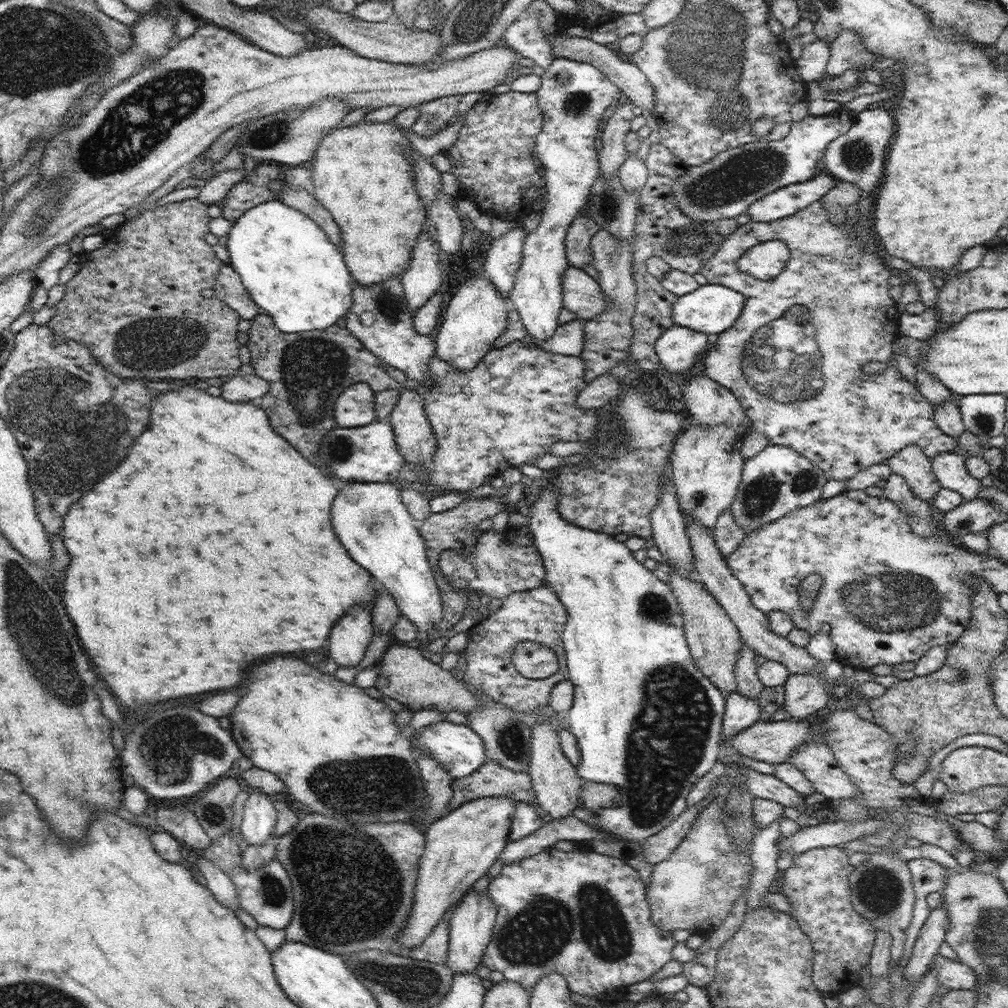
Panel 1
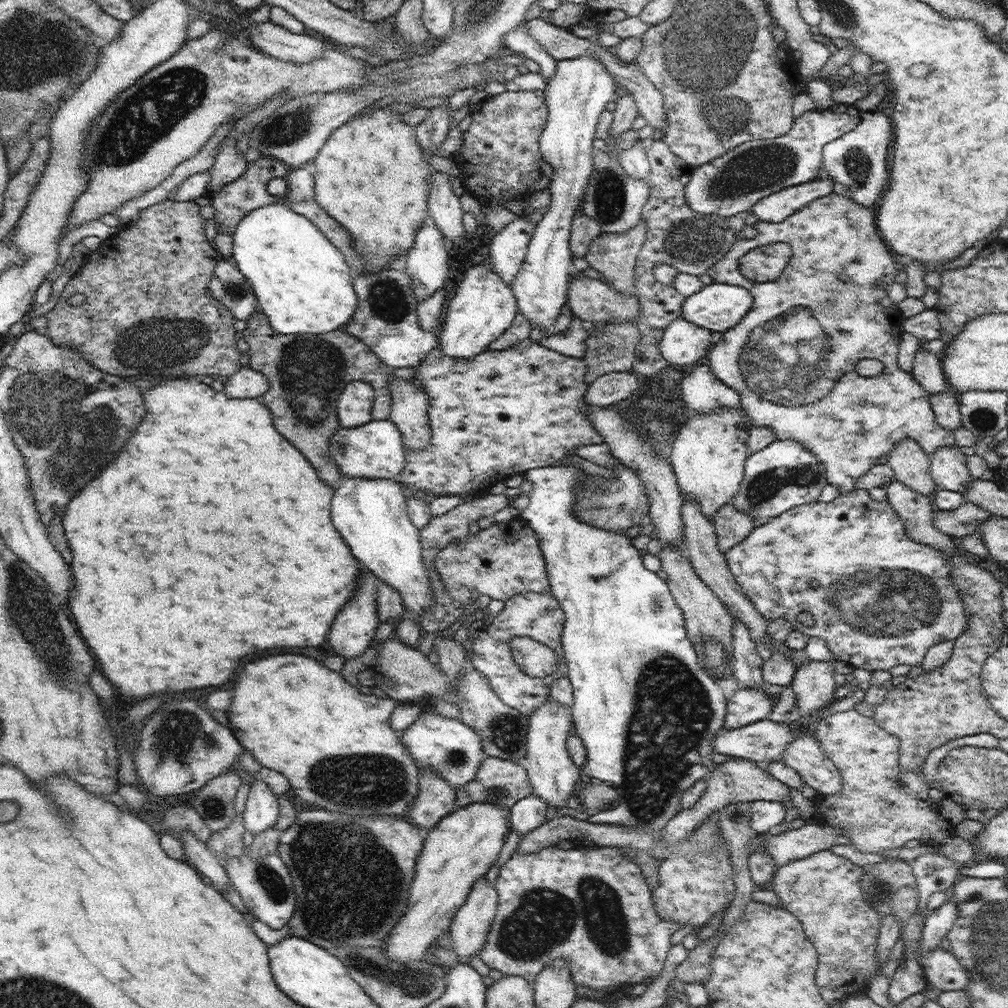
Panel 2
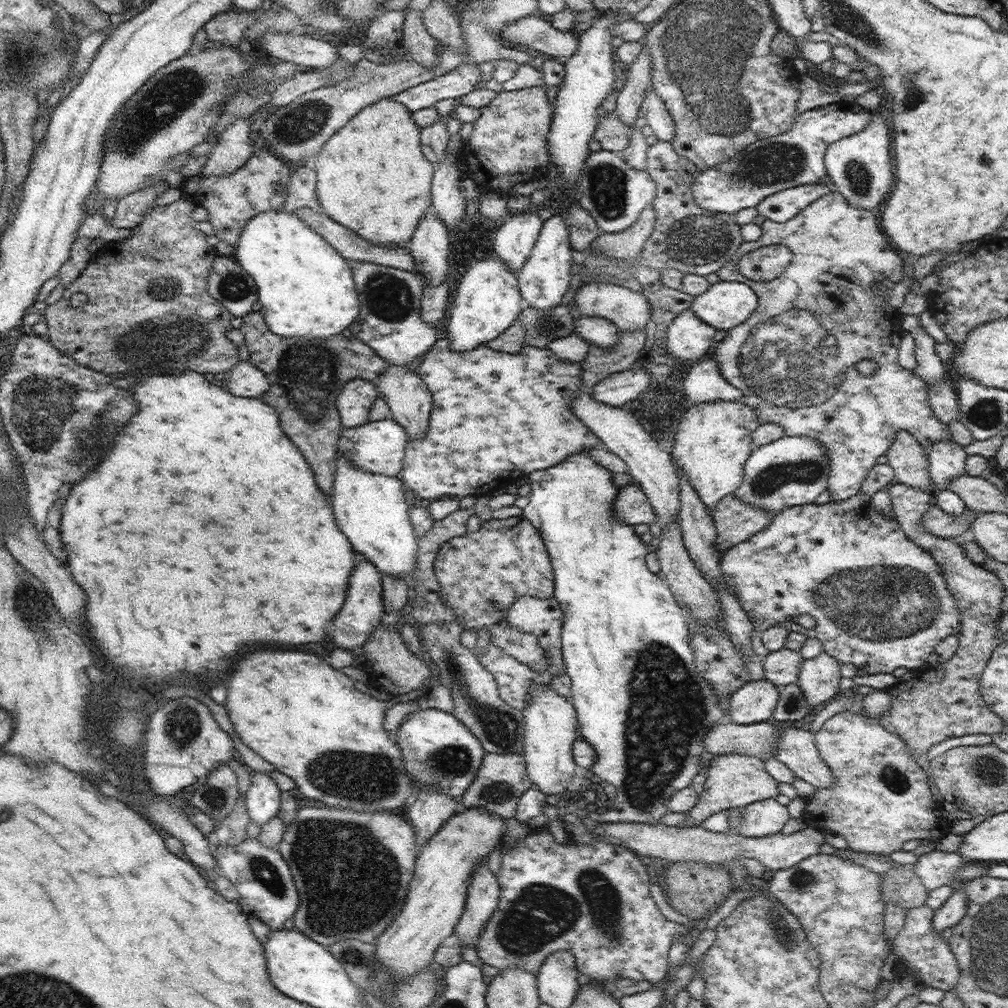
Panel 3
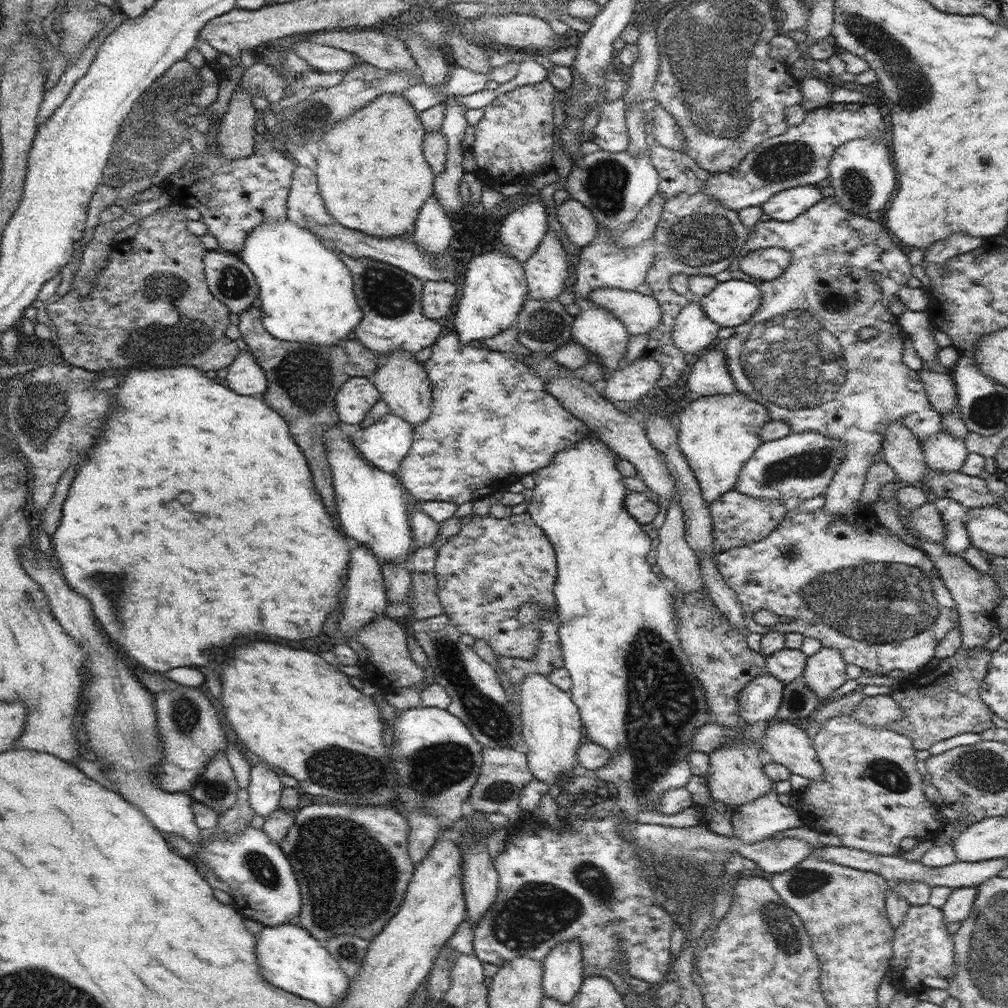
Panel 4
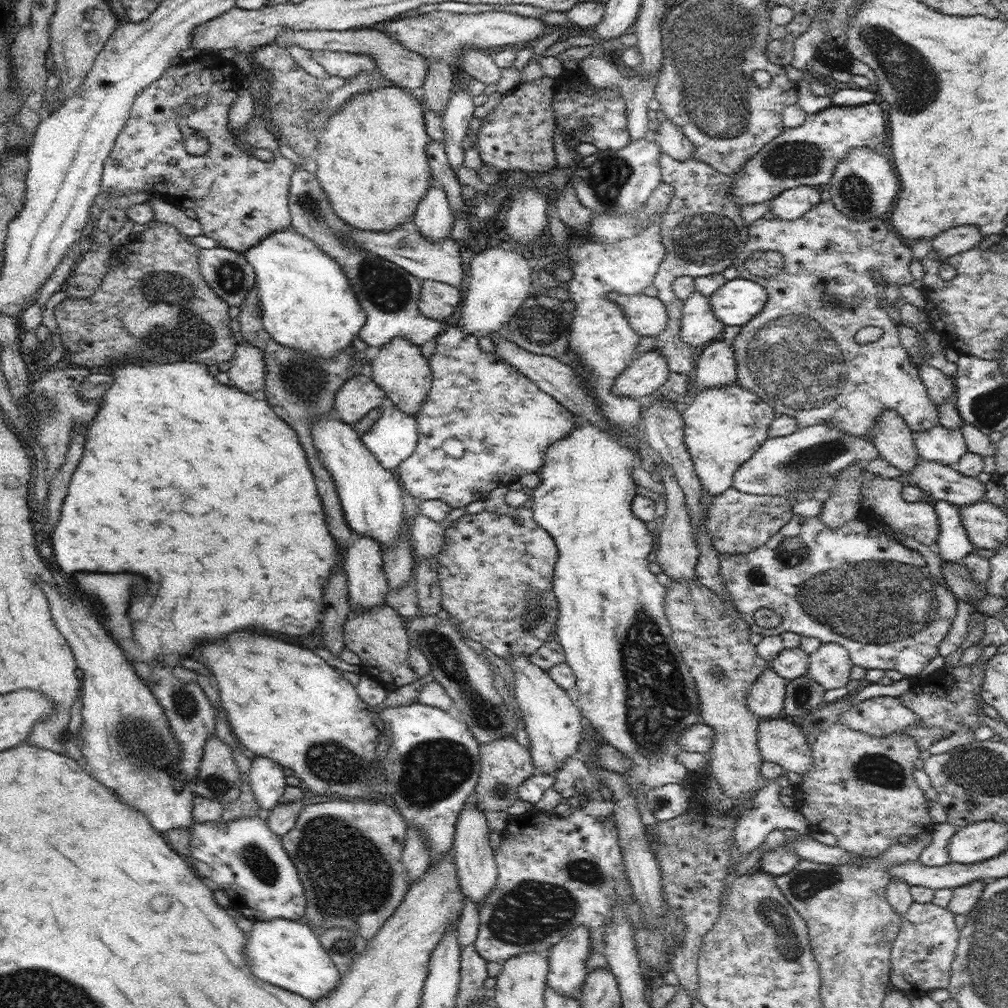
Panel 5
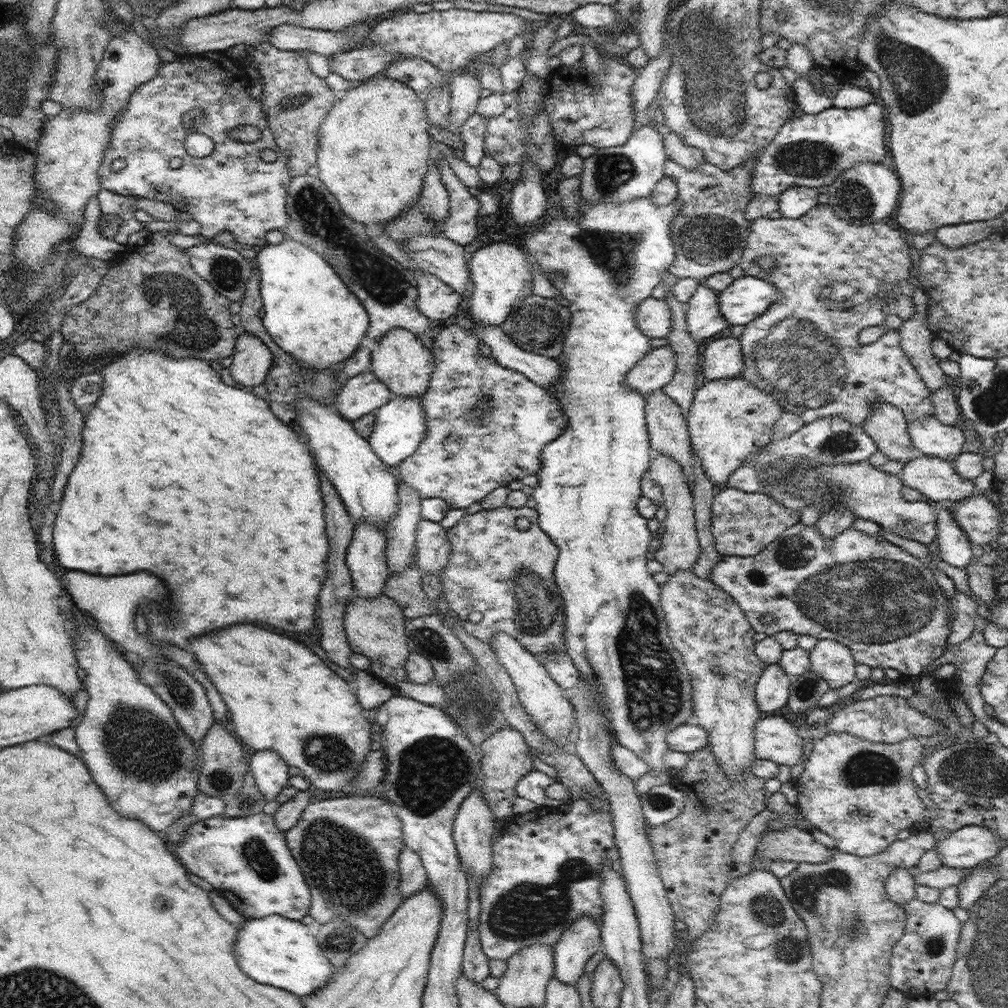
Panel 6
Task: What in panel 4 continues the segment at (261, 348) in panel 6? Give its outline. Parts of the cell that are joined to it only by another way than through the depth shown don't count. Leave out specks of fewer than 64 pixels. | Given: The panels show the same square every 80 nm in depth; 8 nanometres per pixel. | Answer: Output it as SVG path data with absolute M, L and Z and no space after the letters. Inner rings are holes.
M239 351L228 367L226 385L241 395L261 397L268 388L268 380L250 351Z

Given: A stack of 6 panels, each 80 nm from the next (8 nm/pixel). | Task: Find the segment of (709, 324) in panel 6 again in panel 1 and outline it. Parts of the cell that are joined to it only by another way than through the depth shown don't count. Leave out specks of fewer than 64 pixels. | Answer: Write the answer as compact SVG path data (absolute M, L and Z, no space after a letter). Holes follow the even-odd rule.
M673 324L658 338L655 351L661 360L662 368L678 374L704 358L709 347L706 333Z

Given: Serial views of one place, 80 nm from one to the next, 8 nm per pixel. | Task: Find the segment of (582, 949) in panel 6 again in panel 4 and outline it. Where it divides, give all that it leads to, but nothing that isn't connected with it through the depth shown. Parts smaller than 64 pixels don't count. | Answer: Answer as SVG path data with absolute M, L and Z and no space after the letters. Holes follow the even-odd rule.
M572 939L554 946L543 960L544 996L564 1004L572 1002L582 986L583 956L581 942Z

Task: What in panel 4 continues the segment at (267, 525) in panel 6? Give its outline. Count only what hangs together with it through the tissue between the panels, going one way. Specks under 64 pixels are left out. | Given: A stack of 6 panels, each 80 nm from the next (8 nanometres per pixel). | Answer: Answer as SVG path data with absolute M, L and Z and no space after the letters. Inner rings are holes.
M173 366L174 368L166 368L166 370L132 370L126 374L124 380L119 384L120 388L116 390L116 402L118 402L118 408L108 416L106 424L104 424L104 430L102 430L102 436L96 440L94 448L90 450L90 456L86 460L86 464L80 468L80 472L76 474L72 486L70 486L70 494L68 498L64 500L64 510L62 510L62 522L58 526L58 530L54 532L54 554L56 558L60 560L62 564L62 574L66 576L68 584L74 586L74 590L78 594L84 594L88 600L92 600L92 610L98 618L98 622L102 624L102 628L106 630L106 634L110 634L110 638L118 644L118 648L122 650L122 654L126 658L134 658L136 664L148 668L148 670L154 670L154 672L166 672L166 670L172 670L172 668L178 668L178 666L204 666L206 662L212 660L214 656L214 650L218 648L226 648L226 646L232 646L238 638L248 638L248 640L258 640L262 636L276 636L276 638L284 638L284 640L302 640L302 638L312 638L312 636L318 636L320 630L322 630L322 624L326 620L326 616L338 606L338 592L342 588L342 576L344 576L344 582L346 580L347 566L350 562L350 548L346 543L346 535L342 531L338 532L332 518L328 516L324 504L322 504L322 498L318 496L316 488L314 488L314 482L312 482L312 472L308 468L308 462L302 454L302 450L298 448L298 444L294 442L294 438L290 436L290 430L287 422L276 412L270 405L267 405L262 397L241 395L234 392L226 384L220 384L213 382L210 378L206 378L204 371L194 368L195 366ZM100 574L116 574L120 578L126 580L126 584L122 584L122 588L118 588L118 596L108 596L106 590L102 588L102 584L92 584L92 580Z

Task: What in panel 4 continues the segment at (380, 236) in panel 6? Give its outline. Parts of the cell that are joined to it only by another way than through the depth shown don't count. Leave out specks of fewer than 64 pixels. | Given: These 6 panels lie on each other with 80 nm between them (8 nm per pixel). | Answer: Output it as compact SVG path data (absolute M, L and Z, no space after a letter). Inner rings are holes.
M311 220L307 222L310 230L319 237L322 241L326 242L329 246L332 246L336 250L340 250L342 254L352 256L352 258L370 258L376 259L380 262L386 262L386 264L392 264L425 283L428 280L434 281L450 281L452 278L460 276L458 272L454 272L454 256L446 252L440 256L440 258L432 258L428 256L424 250L420 250L410 234L406 233L404 236L398 236L398 238L388 238L388 240L382 240L382 238L374 238L374 236L366 236L366 233L362 231L352 230L345 226L340 226L338 223L334 224L316 224Z

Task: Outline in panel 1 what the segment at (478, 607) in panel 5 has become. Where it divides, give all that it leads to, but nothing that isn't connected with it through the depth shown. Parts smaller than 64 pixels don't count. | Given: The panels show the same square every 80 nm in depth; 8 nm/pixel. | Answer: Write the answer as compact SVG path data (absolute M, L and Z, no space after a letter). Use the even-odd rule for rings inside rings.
M508 526L503 531L484 531L479 537L471 555L453 550L439 554L439 569L456 590L468 588L471 592L485 593L504 599L513 592L538 588L546 581L543 558L534 544L533 537L526 532ZM538 641L516 643L511 659L517 671L528 680L545 679L559 669L557 654Z

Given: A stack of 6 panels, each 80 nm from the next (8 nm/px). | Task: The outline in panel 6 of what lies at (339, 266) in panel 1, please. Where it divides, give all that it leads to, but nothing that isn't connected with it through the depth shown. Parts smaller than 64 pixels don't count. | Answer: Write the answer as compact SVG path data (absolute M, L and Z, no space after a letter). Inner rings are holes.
M285 237L277 246L262 246L256 257L256 268L261 281L263 325L280 348L312 371L343 365L356 352L369 329L369 315L316 251Z

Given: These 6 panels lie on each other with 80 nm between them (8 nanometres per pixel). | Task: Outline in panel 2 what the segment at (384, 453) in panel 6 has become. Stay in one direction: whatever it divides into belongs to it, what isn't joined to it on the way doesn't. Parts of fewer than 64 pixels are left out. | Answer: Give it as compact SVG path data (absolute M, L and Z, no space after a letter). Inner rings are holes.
M390 419L371 420L354 428L340 427L330 437L329 453L341 474L371 479L398 479L406 464L402 433Z

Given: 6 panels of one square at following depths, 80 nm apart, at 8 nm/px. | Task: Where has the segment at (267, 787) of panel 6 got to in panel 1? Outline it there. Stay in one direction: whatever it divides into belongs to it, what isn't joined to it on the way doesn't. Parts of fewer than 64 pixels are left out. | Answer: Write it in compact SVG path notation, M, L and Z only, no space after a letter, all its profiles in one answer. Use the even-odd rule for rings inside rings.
M254 789L243 807L239 835L250 845L264 844L274 832L277 823L277 812L274 803L262 790Z

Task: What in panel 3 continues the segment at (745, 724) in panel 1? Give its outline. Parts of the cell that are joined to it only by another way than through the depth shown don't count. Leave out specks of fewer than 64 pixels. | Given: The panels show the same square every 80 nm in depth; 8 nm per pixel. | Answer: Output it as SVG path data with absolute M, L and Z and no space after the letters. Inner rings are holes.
M748 681L731 694L727 702L726 721L732 724L753 724L767 721L774 715L780 688L772 681Z

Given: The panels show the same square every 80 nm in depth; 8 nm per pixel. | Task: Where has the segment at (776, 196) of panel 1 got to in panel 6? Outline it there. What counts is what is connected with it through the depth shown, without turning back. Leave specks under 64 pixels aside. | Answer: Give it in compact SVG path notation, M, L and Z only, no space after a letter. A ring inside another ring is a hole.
M792 187L782 192L779 198L779 210L783 217L797 219L804 216L818 204L818 192L815 187Z

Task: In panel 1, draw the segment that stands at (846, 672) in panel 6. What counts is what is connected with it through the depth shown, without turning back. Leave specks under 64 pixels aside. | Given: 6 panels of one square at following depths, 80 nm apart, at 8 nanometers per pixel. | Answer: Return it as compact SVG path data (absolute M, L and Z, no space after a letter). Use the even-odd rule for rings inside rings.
M791 674L784 686L782 709L794 720L803 719L824 708L829 698L833 697L831 687L818 675Z

